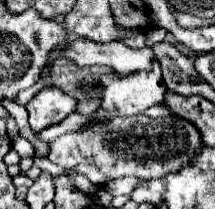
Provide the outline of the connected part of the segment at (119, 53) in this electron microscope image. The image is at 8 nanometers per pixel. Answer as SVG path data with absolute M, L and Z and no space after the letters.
M78 40L74 46L68 46L66 52L62 52L66 58L74 60L78 66L110 66L118 74L134 74L140 70L150 72L152 62L156 60L152 48L130 48L122 42L110 42L110 44L98 44L92 40Z

